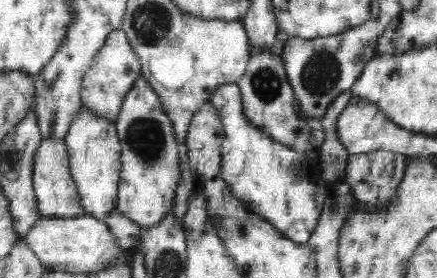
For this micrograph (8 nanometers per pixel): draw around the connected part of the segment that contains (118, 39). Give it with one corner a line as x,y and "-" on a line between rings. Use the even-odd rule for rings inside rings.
120,28
114,30
107,37
101,50
96,52
90,67
82,78
80,88
82,108
86,108
101,118
108,118
111,122
116,122
126,94
131,90
137,78
141,76
139,57
130,45
126,32

